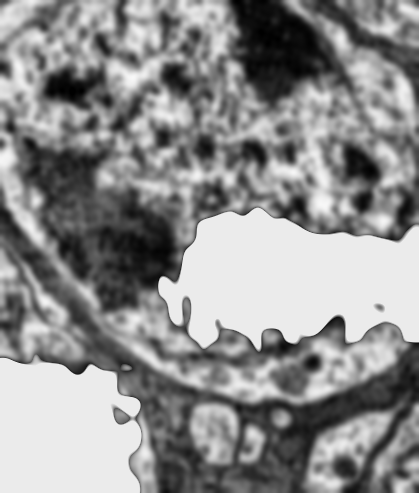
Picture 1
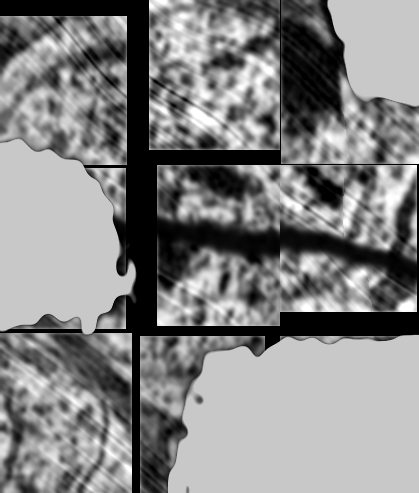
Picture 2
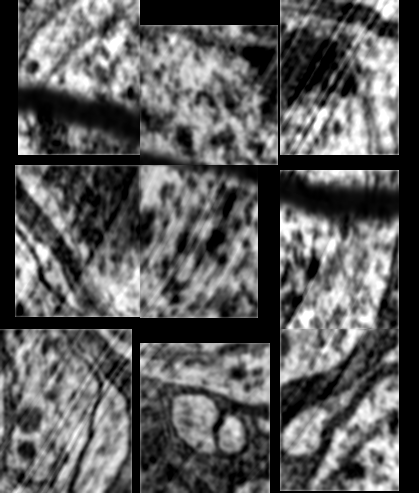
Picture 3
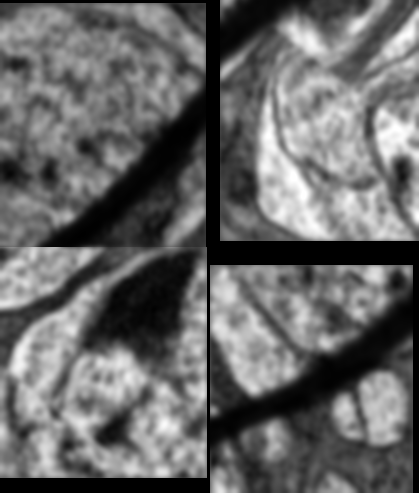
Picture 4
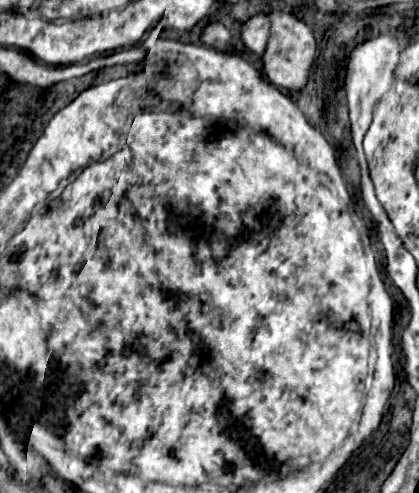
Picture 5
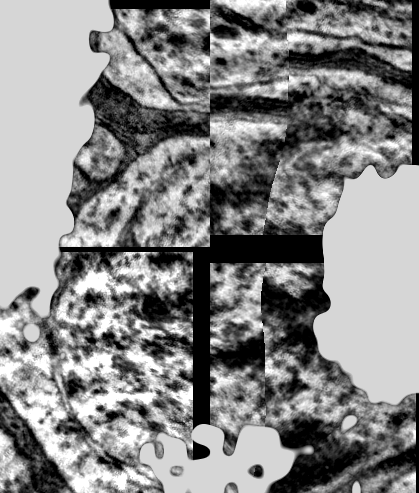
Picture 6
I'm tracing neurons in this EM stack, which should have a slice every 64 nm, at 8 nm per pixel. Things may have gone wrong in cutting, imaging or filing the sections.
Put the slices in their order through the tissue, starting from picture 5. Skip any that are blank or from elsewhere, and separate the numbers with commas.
5, 6, 3, 2, 4, 1

